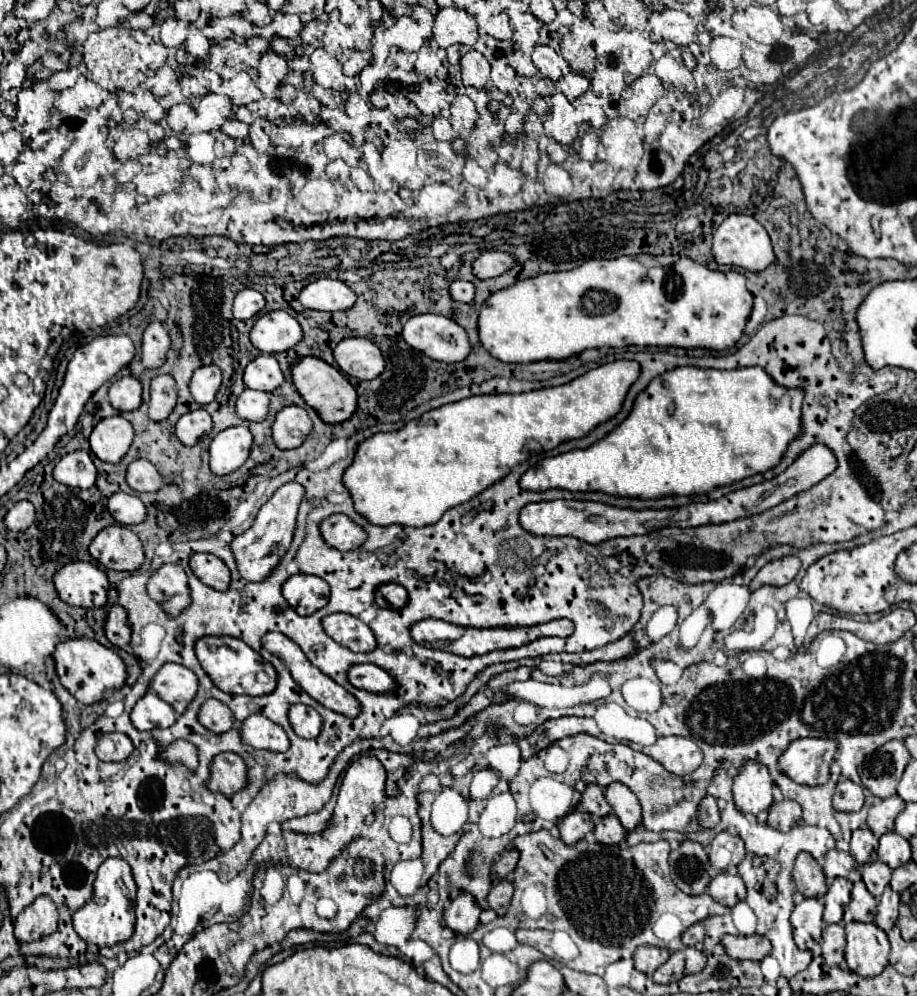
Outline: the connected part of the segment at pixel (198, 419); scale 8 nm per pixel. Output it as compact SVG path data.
M195 409L179 417L175 433L185 445L195 445L201 437L211 433L211 415L205 409Z

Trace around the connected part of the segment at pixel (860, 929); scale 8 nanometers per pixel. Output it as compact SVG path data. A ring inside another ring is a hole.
M873 923L845 925L845 961L859 977L875 977L889 965L889 941L883 929Z

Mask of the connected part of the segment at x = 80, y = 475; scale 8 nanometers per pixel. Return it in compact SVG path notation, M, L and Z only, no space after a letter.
M73 451L57 461L53 477L67 487L89 489L95 483L97 469L87 451Z

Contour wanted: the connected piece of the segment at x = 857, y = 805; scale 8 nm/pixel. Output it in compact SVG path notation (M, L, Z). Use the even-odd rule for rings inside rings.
M849 779L837 783L833 795L833 809L835 811L859 811L863 807L863 789Z

